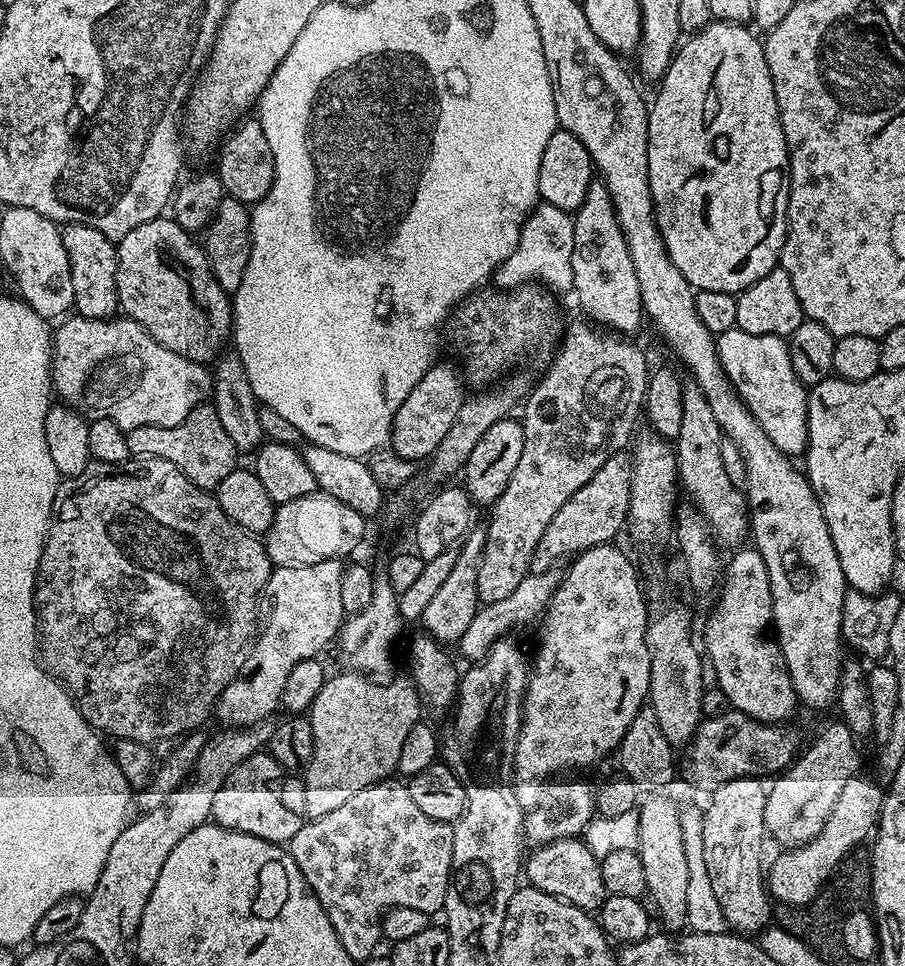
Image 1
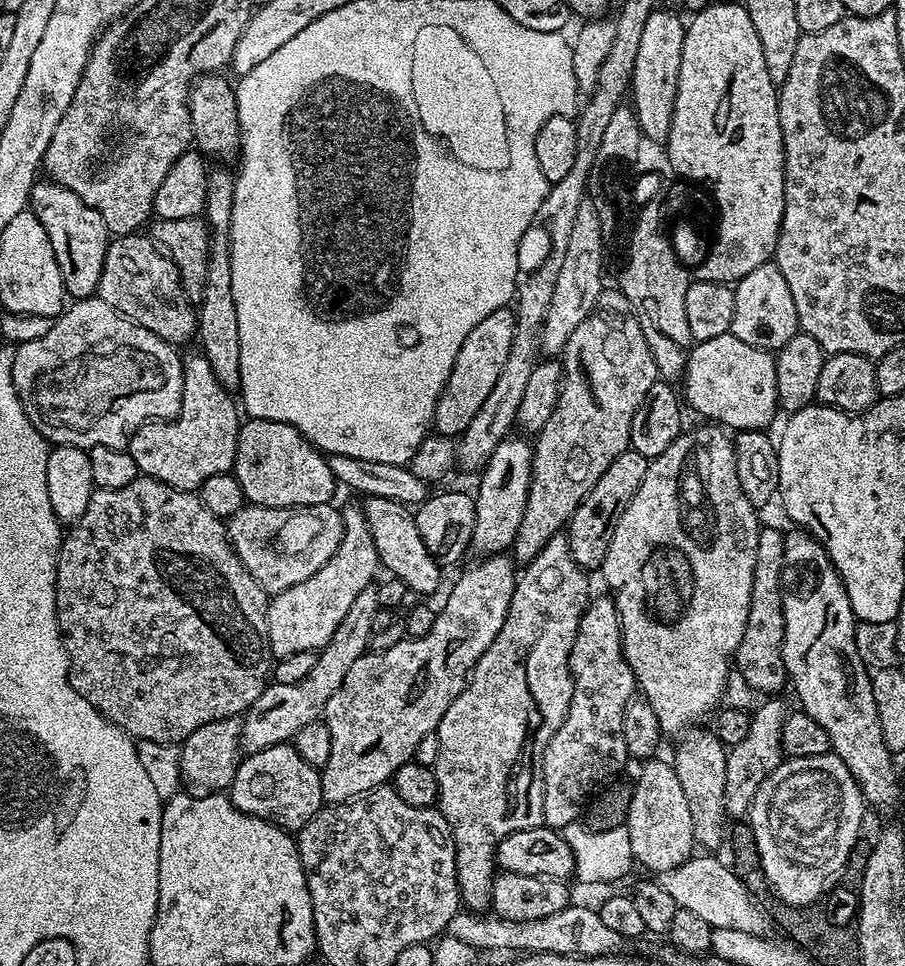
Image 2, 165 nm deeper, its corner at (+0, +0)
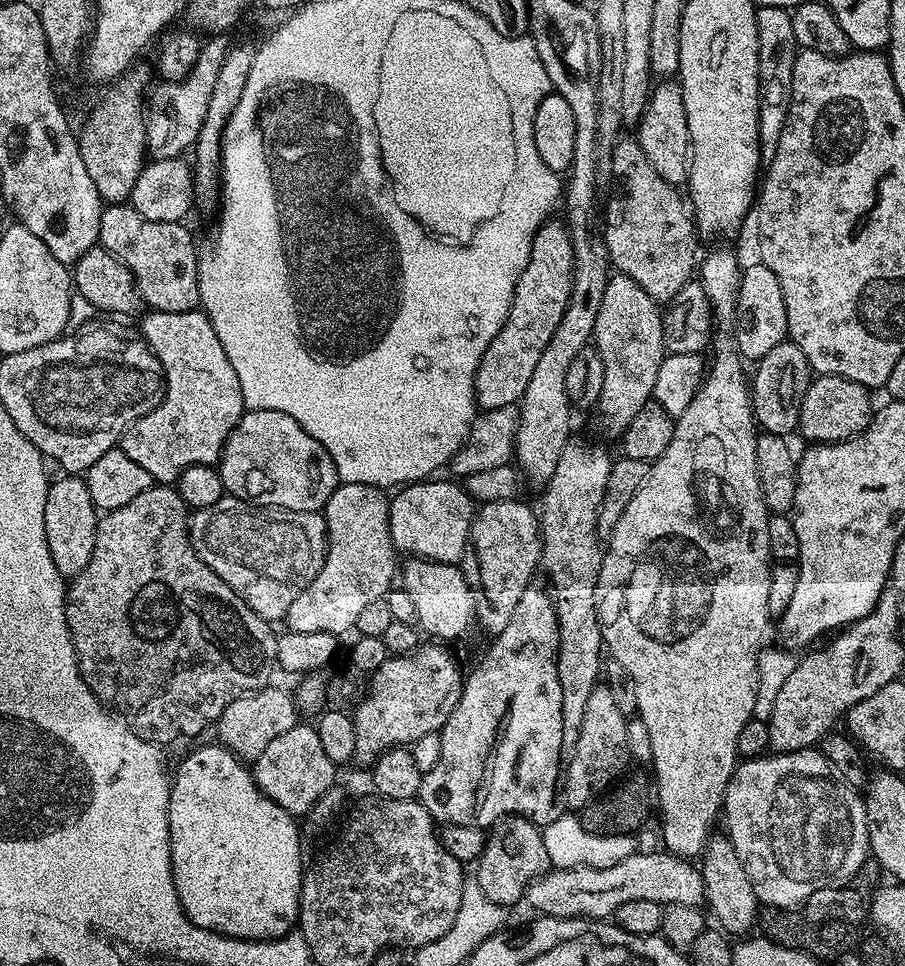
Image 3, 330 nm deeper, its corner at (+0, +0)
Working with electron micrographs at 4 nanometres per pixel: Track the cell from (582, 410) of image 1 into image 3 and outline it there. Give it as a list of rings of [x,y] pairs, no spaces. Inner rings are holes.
[[[613,271],[606,282],[606,294],[602,294],[602,307],[594,322],[592,340],[602,358],[604,385],[598,401],[600,424],[616,438],[623,437],[630,418],[652,399],[654,382],[658,379],[658,366],[665,358],[662,326],[664,317],[661,305],[634,278]]]

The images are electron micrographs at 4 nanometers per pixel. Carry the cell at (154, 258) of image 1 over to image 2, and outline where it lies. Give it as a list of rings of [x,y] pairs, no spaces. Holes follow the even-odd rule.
[[[144,234],[116,236],[106,250],[106,262],[102,262],[102,278],[96,287],[96,295],[106,306],[114,306],[126,318],[140,324],[146,330],[162,338],[167,344],[181,346],[197,335],[196,313],[193,301],[180,286],[180,275],[170,259]]]

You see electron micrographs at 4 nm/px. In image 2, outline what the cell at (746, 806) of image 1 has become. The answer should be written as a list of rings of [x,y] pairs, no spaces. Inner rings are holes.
[[[768,698],[760,709],[757,707],[751,713],[750,730],[746,738],[738,745],[728,748],[726,758],[726,798],[724,799],[724,811],[729,817],[747,817],[750,806],[766,778],[774,774],[774,770],[785,759],[782,746],[782,730],[788,717],[790,708],[780,701],[780,698]]]

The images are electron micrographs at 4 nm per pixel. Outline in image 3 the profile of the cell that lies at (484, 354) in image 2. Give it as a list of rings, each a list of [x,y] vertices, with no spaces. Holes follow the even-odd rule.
[[[556,218],[549,219],[534,238],[526,270],[522,270],[518,278],[516,297],[506,314],[506,322],[502,330],[498,330],[494,342],[490,342],[476,374],[476,395],[481,409],[519,405],[526,394],[526,386],[530,386],[534,366],[538,366],[542,350],[550,346],[550,338],[554,338],[554,330],[558,330],[558,322],[562,322],[562,314],[570,302],[574,266],[574,246],[567,223],[560,221],[559,224]]]

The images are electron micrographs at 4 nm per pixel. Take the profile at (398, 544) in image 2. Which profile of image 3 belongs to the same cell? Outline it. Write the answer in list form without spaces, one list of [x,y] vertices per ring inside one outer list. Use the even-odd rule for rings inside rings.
[[[408,558],[403,561],[398,576],[406,594],[410,594],[410,599],[414,601],[418,613],[416,624],[425,633],[428,631],[432,635],[429,637],[440,642],[452,642],[448,640],[456,640],[459,636],[466,635],[471,630],[472,624],[474,628],[478,620],[476,597],[472,585],[464,577],[463,567],[433,560]]]

